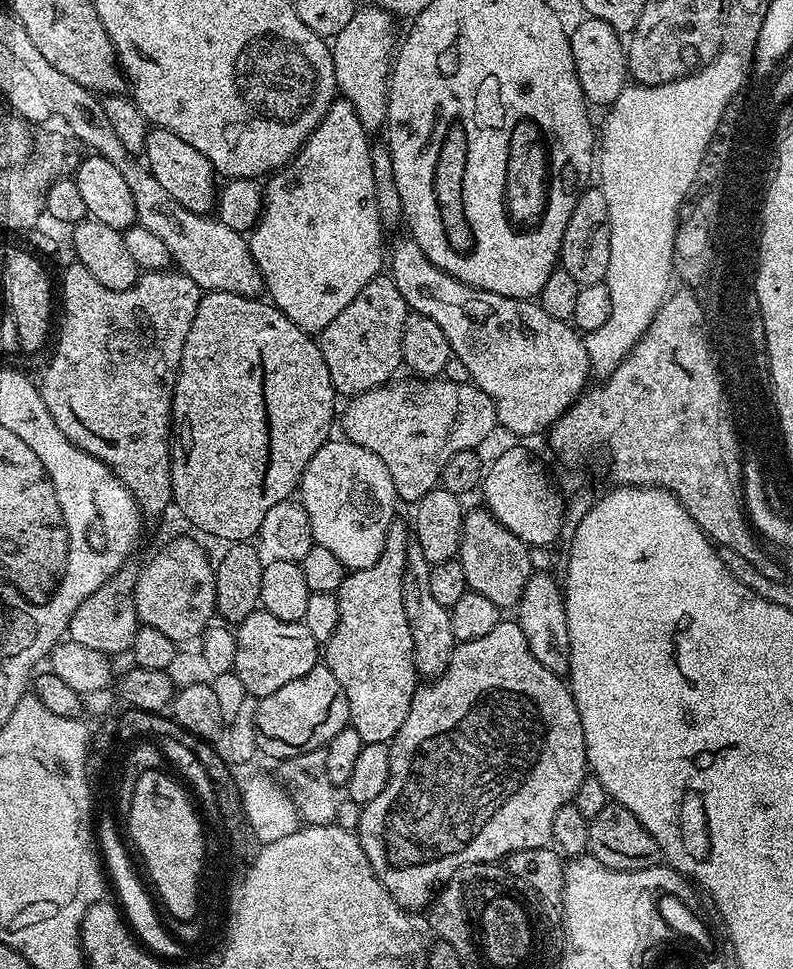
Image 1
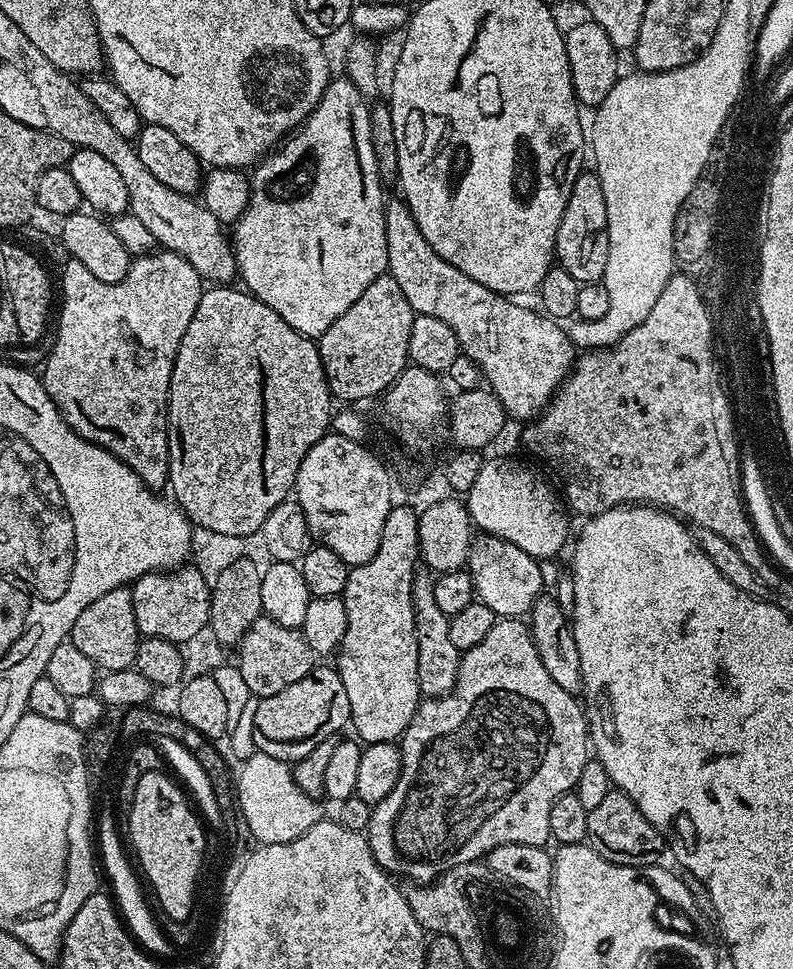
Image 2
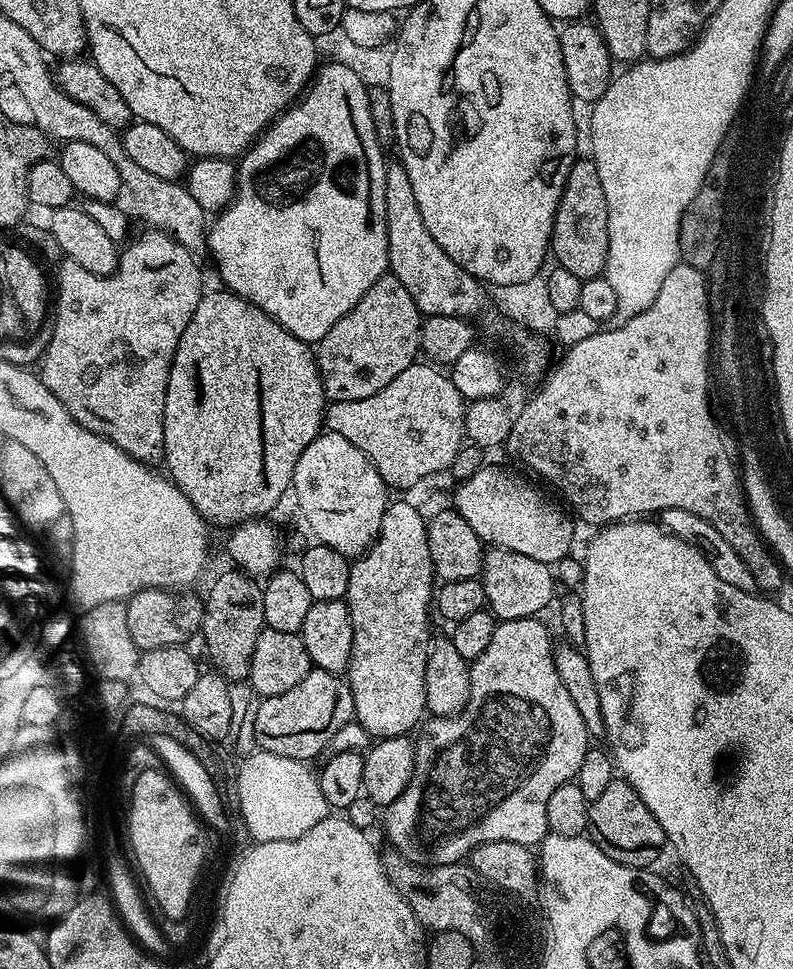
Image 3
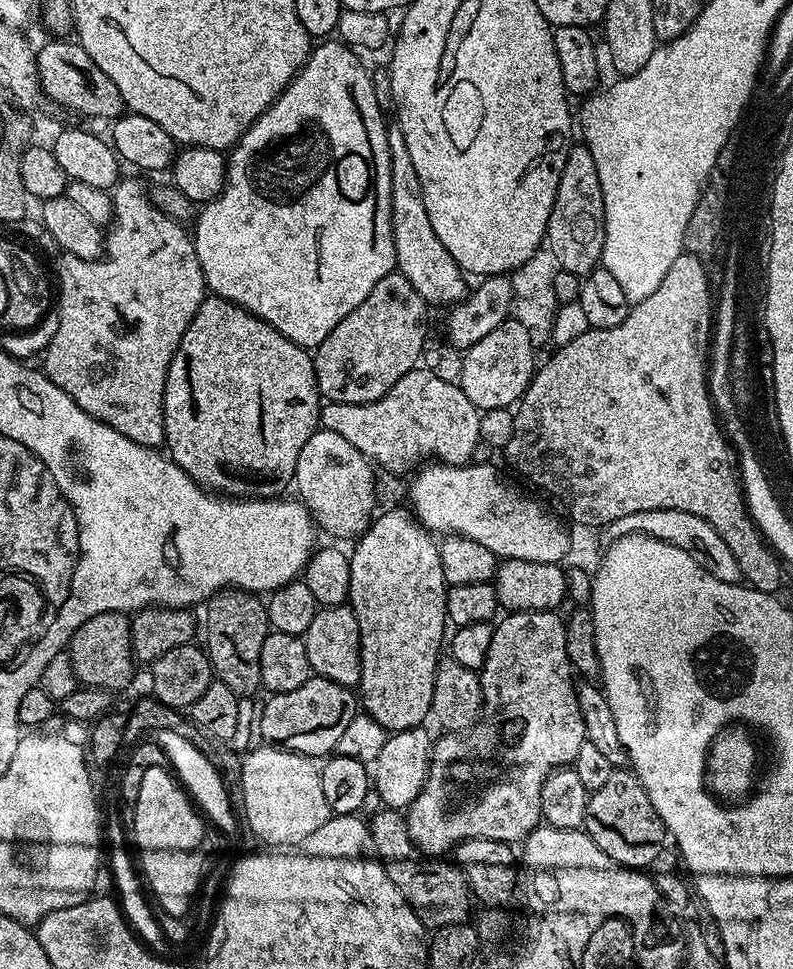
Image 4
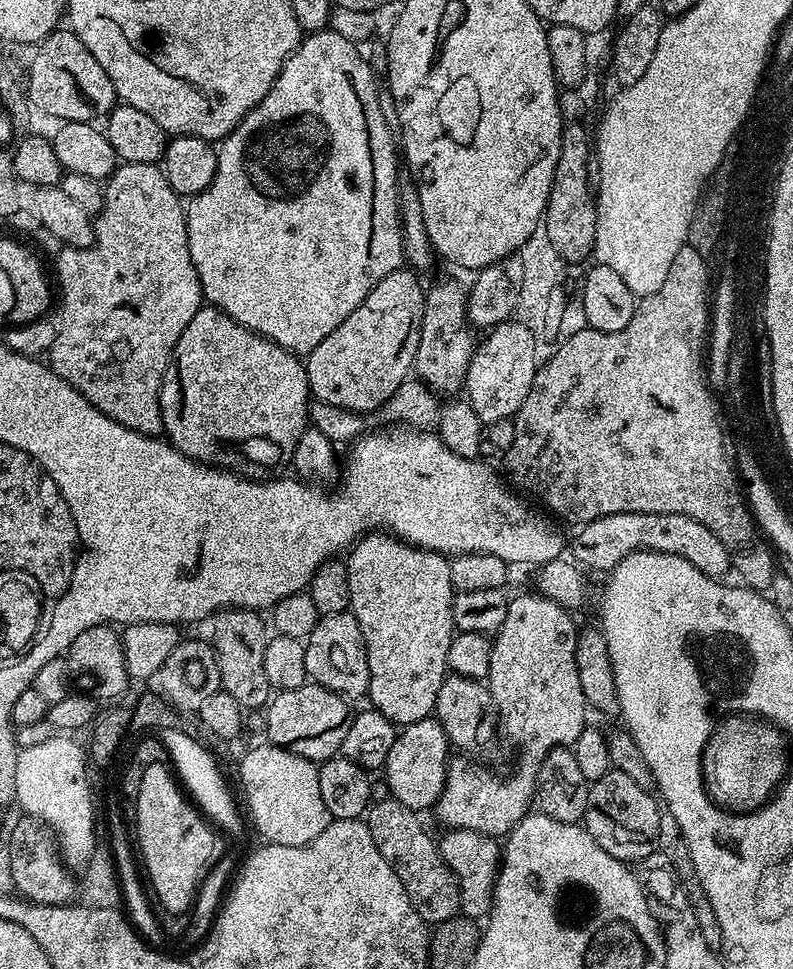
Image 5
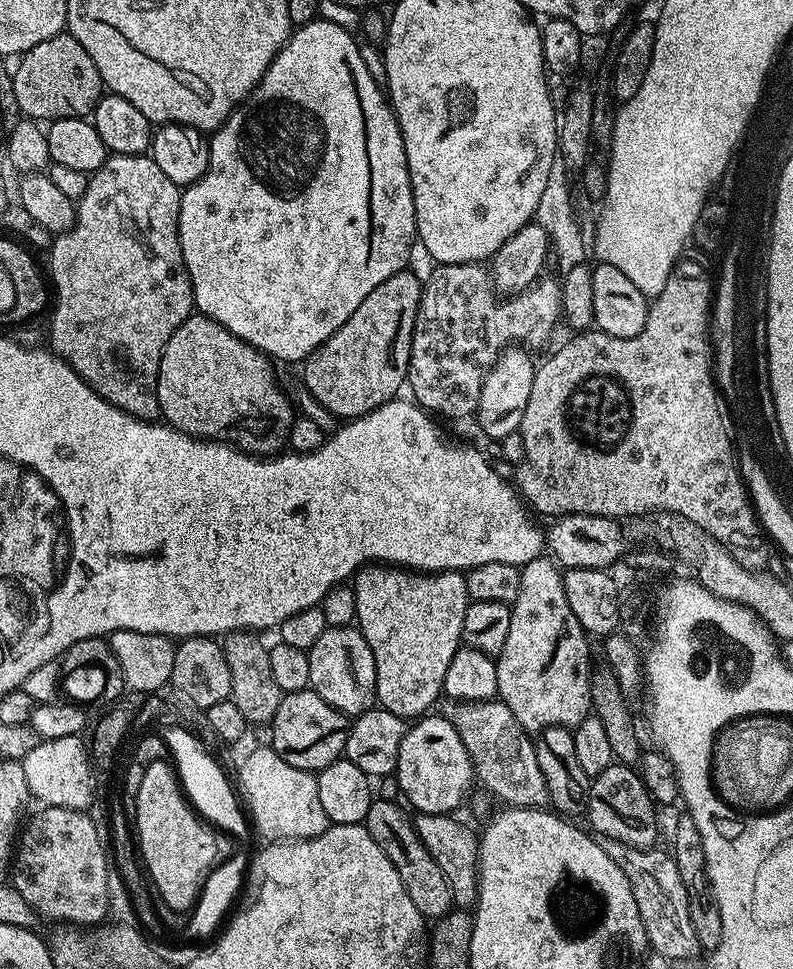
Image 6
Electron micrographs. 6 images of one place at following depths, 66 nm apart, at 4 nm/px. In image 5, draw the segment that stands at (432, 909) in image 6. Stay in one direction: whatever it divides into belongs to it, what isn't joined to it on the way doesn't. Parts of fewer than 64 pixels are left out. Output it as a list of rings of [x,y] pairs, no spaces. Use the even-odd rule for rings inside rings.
[[[391,798],[377,799],[366,813],[366,823],[374,846],[390,862],[394,874],[402,882],[414,910],[425,924],[435,926],[446,922],[460,912],[460,887],[456,885],[450,866],[442,858],[437,841],[428,837],[424,824],[419,820],[417,809],[402,806],[402,802]],[[377,803],[377,804],[376,804]]]

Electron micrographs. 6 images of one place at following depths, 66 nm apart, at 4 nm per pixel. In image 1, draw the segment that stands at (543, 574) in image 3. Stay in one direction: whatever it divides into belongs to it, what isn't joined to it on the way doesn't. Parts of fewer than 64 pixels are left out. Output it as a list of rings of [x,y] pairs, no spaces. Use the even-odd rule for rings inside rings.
[[[479,507],[473,512],[471,509],[464,518],[458,553],[462,574],[466,574],[466,582],[471,591],[490,598],[490,602],[502,610],[515,609],[534,571],[533,553],[527,544],[510,534],[510,530],[506,530],[506,526],[502,526],[502,522],[498,522],[498,518],[494,518],[487,507]]]

